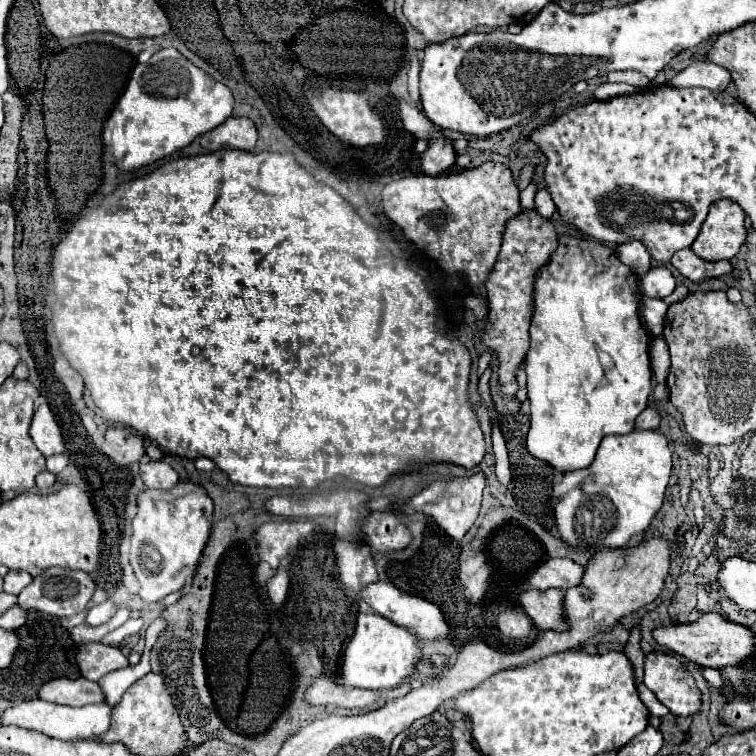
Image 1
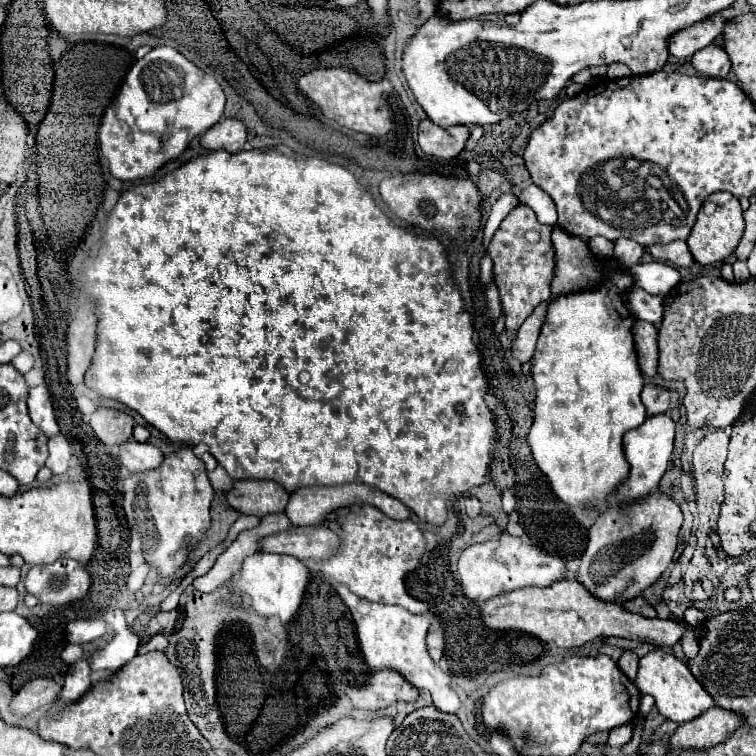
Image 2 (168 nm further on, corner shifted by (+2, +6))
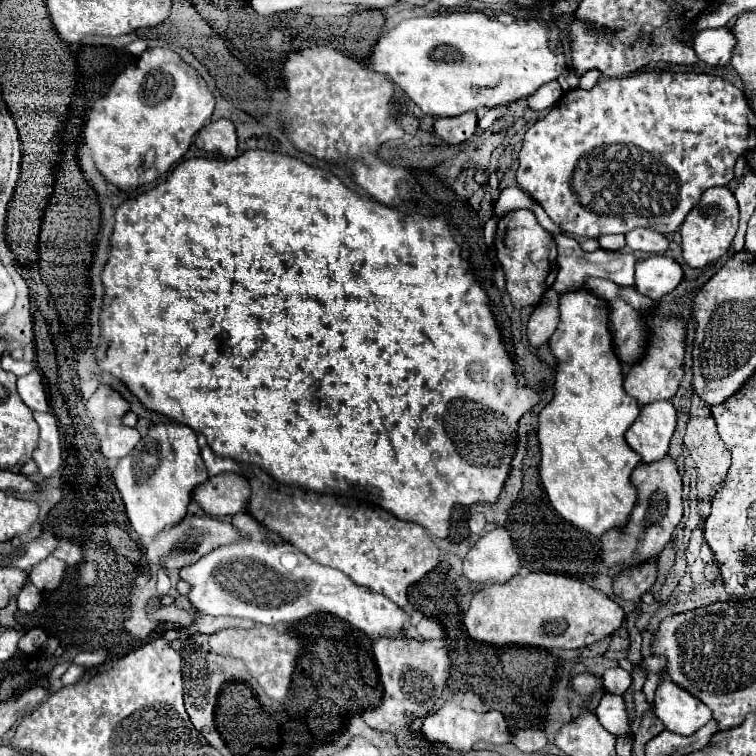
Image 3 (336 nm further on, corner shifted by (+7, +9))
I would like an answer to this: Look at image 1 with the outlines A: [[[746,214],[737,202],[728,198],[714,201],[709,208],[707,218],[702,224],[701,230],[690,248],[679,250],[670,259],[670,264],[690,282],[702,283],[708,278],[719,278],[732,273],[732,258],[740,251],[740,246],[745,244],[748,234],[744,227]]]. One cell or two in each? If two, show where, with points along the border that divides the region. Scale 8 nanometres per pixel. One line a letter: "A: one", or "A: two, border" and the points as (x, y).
A: two, border (690, 247), (697, 255), (707, 261), (716, 261), (718, 259), (727, 259), (729, 261)

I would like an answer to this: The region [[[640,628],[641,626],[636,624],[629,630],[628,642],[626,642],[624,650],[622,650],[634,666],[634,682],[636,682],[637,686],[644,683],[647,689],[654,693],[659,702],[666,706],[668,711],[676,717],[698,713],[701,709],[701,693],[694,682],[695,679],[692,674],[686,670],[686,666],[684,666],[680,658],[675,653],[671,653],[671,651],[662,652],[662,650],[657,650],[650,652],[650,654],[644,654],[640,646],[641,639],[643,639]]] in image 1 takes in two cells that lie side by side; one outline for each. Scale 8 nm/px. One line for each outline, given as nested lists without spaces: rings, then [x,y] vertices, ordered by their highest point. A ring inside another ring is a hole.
[[[636,624],[629,630],[630,634],[628,642],[626,642],[627,644],[624,646],[624,650],[622,650],[634,666],[634,682],[636,682],[637,686],[642,683],[642,680],[644,680],[644,658],[646,658],[646,655],[640,646],[641,639],[643,639],[640,628],[641,626]]]
[[[662,650],[645,655],[644,680],[642,680],[642,683],[647,686],[647,689],[651,690],[659,702],[666,706],[668,711],[676,717],[698,713],[701,709],[701,693],[694,682],[694,677],[686,670],[686,666],[680,658],[671,651],[662,652]]]

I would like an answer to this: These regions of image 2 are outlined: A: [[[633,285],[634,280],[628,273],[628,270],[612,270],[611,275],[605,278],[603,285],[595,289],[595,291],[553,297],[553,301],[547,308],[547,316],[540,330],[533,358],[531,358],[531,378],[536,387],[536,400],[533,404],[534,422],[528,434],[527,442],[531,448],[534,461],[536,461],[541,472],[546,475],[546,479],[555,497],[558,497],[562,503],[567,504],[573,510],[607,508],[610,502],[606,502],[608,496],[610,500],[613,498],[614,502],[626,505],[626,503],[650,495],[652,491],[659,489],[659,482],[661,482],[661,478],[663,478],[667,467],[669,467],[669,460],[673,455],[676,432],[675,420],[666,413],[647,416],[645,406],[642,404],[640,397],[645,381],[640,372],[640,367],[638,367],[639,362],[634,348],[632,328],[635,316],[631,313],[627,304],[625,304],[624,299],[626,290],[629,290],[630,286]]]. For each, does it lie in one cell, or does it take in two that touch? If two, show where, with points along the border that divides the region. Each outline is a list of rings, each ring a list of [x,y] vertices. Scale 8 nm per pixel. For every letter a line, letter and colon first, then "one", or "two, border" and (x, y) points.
A: two, border (647, 416), (622, 437), (628, 477), (612, 493), (612, 497)

